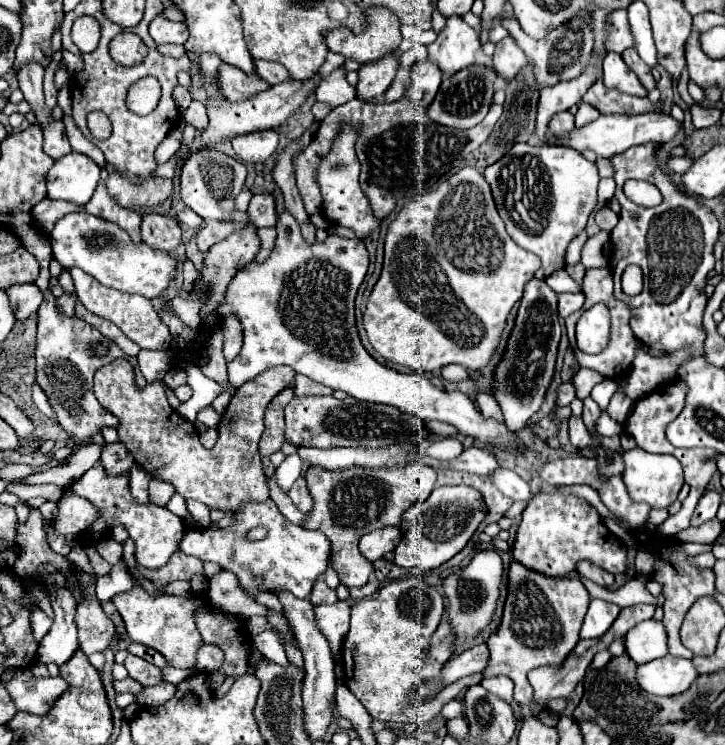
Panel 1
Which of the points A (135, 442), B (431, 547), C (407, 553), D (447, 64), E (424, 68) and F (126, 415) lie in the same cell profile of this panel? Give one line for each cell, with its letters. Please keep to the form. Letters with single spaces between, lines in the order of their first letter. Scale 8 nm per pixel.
A F
B C
D
E

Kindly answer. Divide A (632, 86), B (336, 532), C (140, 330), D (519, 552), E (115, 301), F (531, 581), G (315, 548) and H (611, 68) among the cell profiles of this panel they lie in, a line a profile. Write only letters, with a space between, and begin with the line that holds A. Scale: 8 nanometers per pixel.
A H
B
C E
D
F
G

